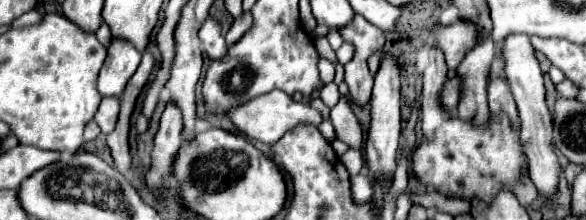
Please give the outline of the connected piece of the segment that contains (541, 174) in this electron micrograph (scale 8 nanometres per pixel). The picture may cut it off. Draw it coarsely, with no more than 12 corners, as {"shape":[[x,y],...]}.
{"shape":[[530,37],[502,43],[520,139],[538,195],[552,201],[562,167]]}

